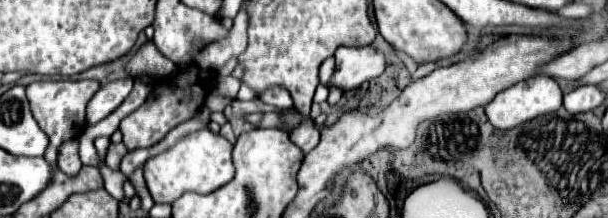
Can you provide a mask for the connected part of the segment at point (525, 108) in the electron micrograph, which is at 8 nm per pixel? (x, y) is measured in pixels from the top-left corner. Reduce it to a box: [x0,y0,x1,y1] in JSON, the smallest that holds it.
[484,75,562,129]

